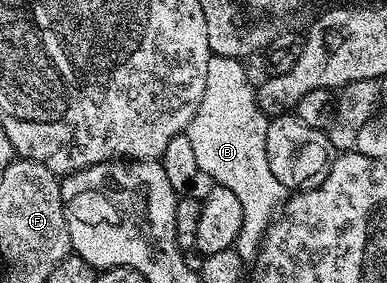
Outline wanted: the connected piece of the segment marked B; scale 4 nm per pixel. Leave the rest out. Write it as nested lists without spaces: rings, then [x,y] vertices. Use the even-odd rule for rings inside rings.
[[[211,55],[208,62],[207,83],[203,99],[197,108],[196,116],[187,126],[186,133],[195,151],[196,164],[199,171],[208,173],[214,178],[215,185],[224,186],[235,193],[243,209],[244,221],[238,233],[234,249],[242,258],[243,263],[253,263],[258,256],[259,245],[275,214],[282,208],[288,196],[286,187],[280,184],[268,165],[267,158],[267,124],[269,117],[258,106],[257,91],[250,80],[241,59]]]

